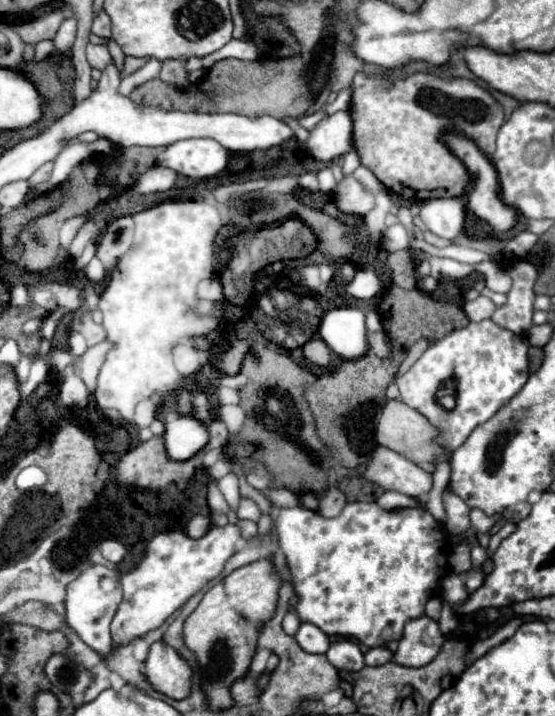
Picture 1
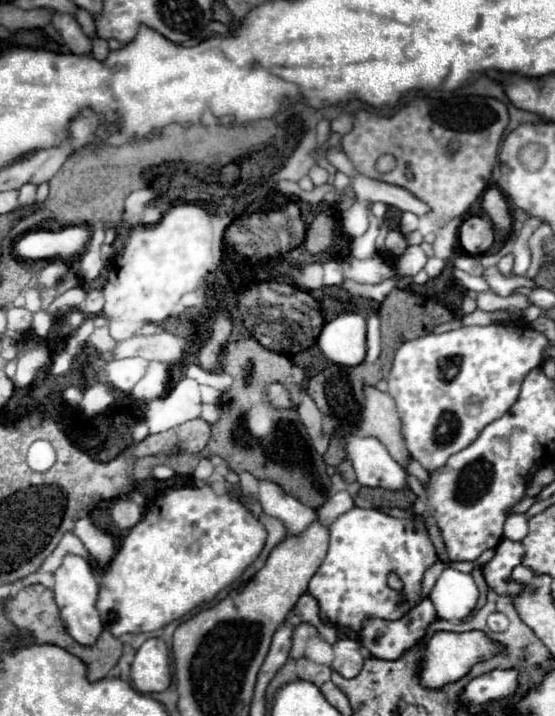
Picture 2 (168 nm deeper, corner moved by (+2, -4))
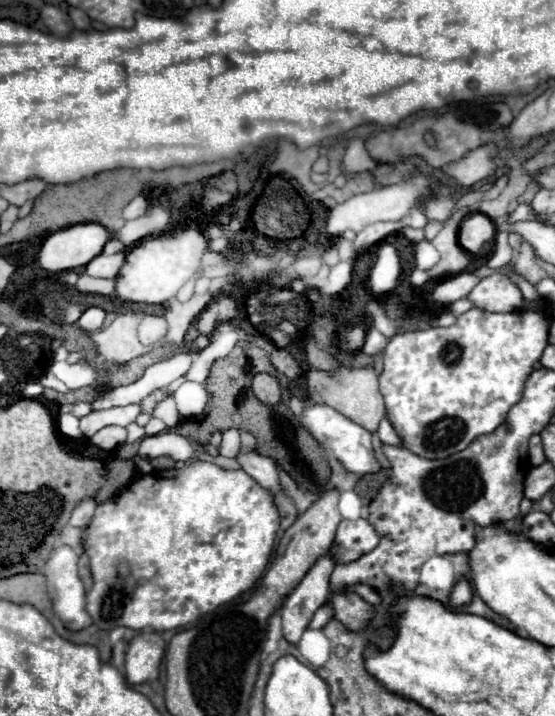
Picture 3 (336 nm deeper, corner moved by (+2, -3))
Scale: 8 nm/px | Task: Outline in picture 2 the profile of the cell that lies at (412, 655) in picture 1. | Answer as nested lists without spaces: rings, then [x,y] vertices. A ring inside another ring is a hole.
[[[430,599],[412,607],[402,619],[366,619],[358,631],[362,649],[380,659],[398,659],[404,649],[416,645],[428,625],[436,619],[436,609]]]

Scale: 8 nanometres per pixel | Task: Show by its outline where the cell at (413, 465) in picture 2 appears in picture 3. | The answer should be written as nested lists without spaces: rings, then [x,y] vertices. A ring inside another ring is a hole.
[[[384,418],[380,422],[380,428],[378,428],[378,436],[384,444],[390,444],[390,446],[402,446],[402,440],[398,438],[398,434],[394,432],[394,428],[390,426],[390,422]]]

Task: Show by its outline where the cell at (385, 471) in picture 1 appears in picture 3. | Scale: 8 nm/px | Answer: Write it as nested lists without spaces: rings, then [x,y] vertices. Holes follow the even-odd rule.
[[[314,404],[314,406],[308,406],[304,408],[302,412],[302,424],[310,430],[310,434],[322,444],[326,446],[342,464],[348,472],[354,472],[354,474],[376,474],[382,470],[376,454],[374,454],[374,448],[372,448],[372,434],[358,426],[356,422],[350,422],[346,416],[338,414],[334,408],[330,406],[322,406],[322,404]]]

